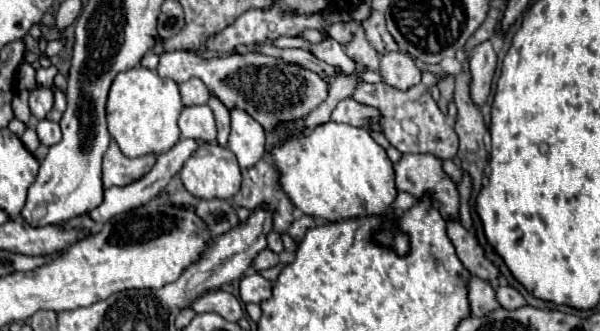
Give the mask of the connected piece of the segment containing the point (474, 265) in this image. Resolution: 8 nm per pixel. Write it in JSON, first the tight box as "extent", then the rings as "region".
{"extent":[447,219,499,279],"region":[[[447,219],[447,235],[451,239],[451,243],[455,245],[457,257],[463,263],[463,267],[481,279],[491,279],[491,277],[499,277],[499,269],[487,261],[483,249],[479,247],[477,239],[473,233],[469,233],[467,229],[461,227],[459,221],[455,219]]]}

